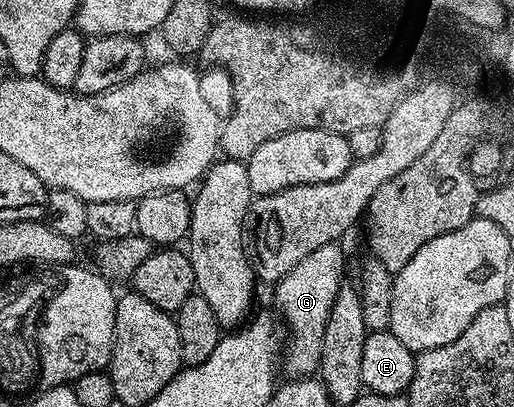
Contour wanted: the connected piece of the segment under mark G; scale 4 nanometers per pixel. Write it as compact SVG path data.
M339 242L327 243L307 257L302 257L286 277L274 284L276 307L280 310L279 318L284 318L286 328L286 346L282 351L282 371L289 380L312 377L319 372L320 354L322 353L322 333L326 333L326 321L334 305L334 297L341 283L345 282L344 251Z

